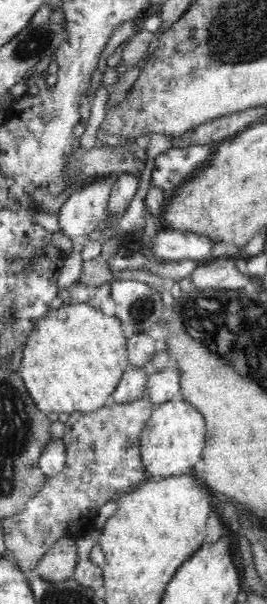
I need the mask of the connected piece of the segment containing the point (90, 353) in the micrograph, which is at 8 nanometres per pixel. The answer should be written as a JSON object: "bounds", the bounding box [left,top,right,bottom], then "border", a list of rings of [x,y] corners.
{"bounds":[20,303,129,414],"border":[[[87,303],[63,304],[60,308],[50,308],[40,317],[29,334],[23,351],[20,373],[28,391],[45,414],[67,413],[77,410],[92,412],[110,402],[122,376],[129,369],[127,349],[128,337],[123,332],[123,324],[117,316],[109,316],[101,309]]]}

